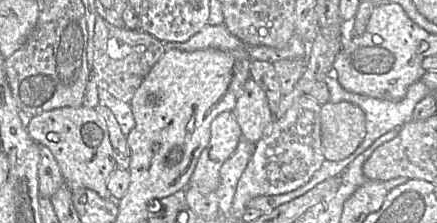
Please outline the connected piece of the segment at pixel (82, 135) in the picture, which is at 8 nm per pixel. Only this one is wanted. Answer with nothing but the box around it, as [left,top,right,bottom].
[26,105,116,199]

